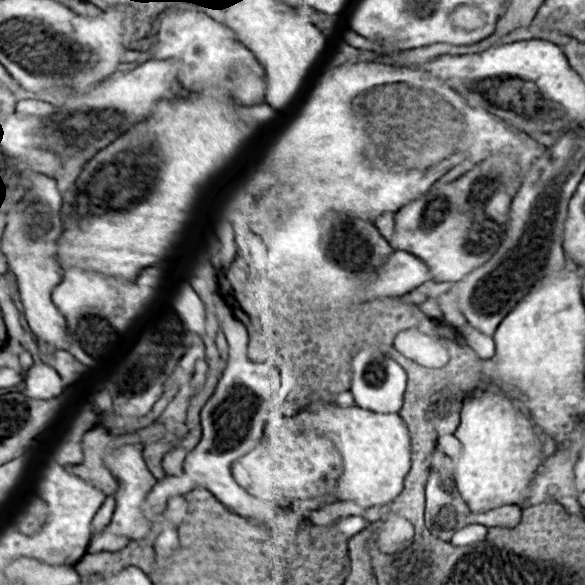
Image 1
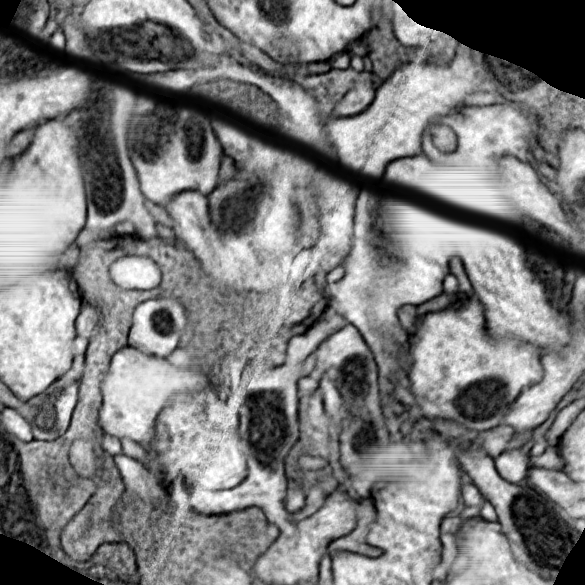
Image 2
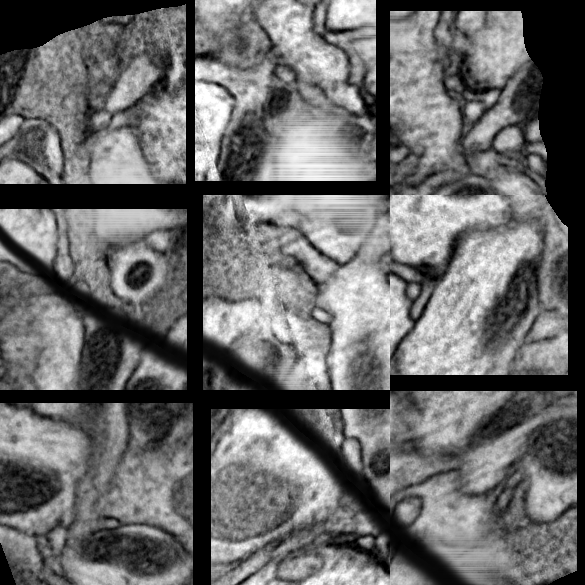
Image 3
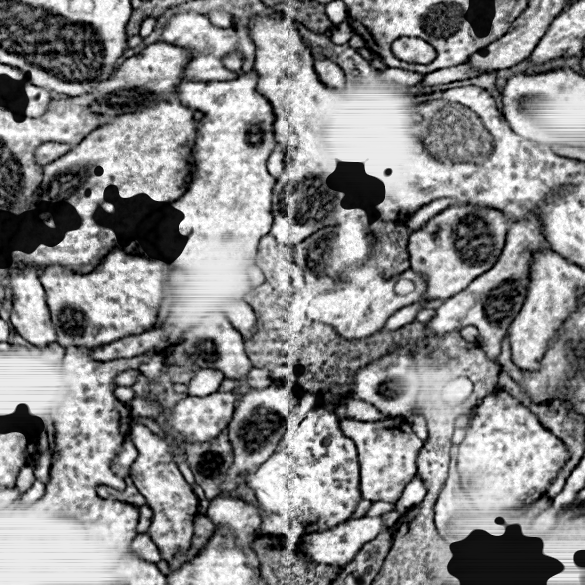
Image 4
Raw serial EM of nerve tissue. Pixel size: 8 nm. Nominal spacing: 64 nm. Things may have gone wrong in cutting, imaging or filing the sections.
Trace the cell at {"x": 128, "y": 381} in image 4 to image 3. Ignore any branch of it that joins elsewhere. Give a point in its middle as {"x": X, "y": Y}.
{"x": 407, "y": 163}

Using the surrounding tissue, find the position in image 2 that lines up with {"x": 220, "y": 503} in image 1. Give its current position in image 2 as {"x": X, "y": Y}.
{"x": 236, "y": 512}

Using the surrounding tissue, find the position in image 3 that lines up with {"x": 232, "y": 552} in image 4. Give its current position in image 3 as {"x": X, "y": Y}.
{"x": 224, "y": 27}

